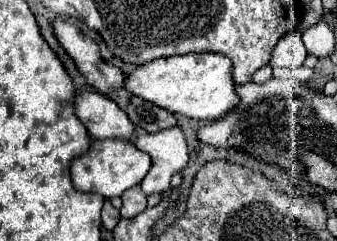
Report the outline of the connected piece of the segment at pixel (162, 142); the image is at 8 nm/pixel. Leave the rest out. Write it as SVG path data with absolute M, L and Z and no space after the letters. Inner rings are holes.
M171 127L159 133L147 133L137 137L135 147L147 153L153 161L151 171L141 181L141 191L145 195L165 193L169 189L169 181L175 173L183 173L189 161L187 141L179 127Z

